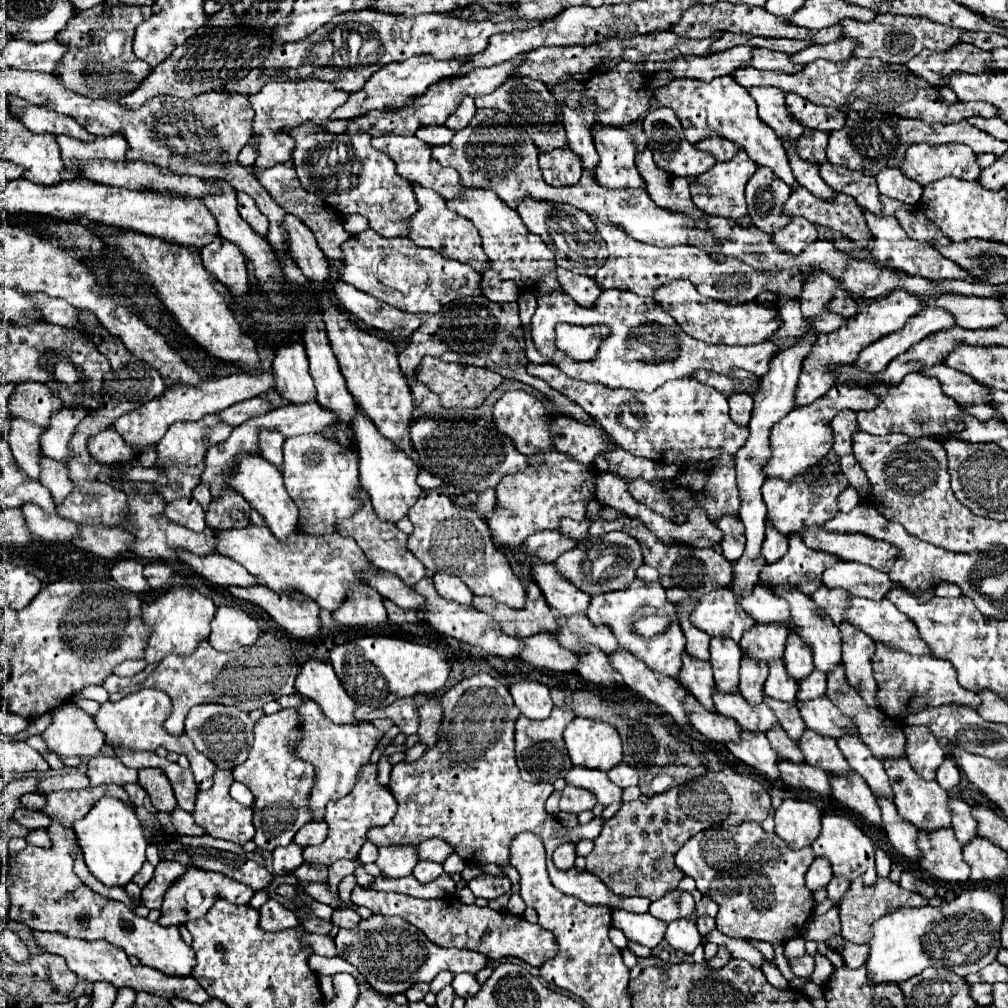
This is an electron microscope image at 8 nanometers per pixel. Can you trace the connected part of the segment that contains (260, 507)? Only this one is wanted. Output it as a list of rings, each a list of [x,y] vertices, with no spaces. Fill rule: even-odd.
[[[240,456],[240,464],[236,466],[236,472],[228,476],[228,484],[232,490],[240,492],[248,500],[248,504],[254,506],[264,516],[266,524],[270,526],[272,534],[278,540],[286,540],[296,530],[298,508],[294,500],[288,496],[288,490],[284,488],[282,472],[278,468],[272,468],[268,460],[264,460],[262,456]]]

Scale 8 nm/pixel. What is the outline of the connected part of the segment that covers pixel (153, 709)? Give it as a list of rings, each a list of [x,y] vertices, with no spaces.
[[[142,688],[126,698],[122,698],[120,702],[112,704],[112,702],[106,702],[100,706],[98,714],[94,716],[94,722],[98,724],[98,728],[106,734],[106,742],[112,746],[116,742],[124,744],[126,748],[130,750],[156,750],[160,746],[164,746],[166,750],[170,752],[176,752],[176,754],[184,754],[190,764],[192,764],[192,774],[194,774],[194,780],[198,784],[200,790],[208,790],[212,786],[212,776],[216,772],[216,764],[206,758],[202,752],[198,752],[192,744],[192,740],[188,740],[186,734],[180,734],[180,736],[172,736],[168,732],[164,732],[164,720],[170,716],[172,712],[172,704],[170,704],[170,698],[160,692],[160,690],[150,690],[150,688]]]

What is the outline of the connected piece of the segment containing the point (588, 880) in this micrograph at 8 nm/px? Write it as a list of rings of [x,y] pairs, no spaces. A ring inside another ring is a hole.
[[[486,672],[472,674],[456,682],[450,690],[442,696],[442,710],[444,716],[452,716],[456,708],[480,708],[480,712],[488,712],[488,716],[500,716],[500,740],[496,744],[488,744],[484,748],[484,760],[476,756],[476,760],[464,760],[464,764],[456,764],[448,752],[452,752],[452,740],[448,740],[448,732],[438,736],[440,744],[434,744],[422,758],[414,762],[396,764],[390,776],[390,790],[398,800],[398,812],[390,820],[390,824],[382,828],[372,828],[368,832],[368,840],[378,846],[390,844],[414,844],[428,838],[442,838],[450,842],[456,854],[468,864],[508,864],[510,860],[510,842],[520,832],[534,832],[542,838],[548,854],[548,874],[554,884],[564,894],[572,894],[586,904],[604,904],[604,906],[620,906],[628,912],[644,914],[648,912],[650,900],[646,898],[616,898],[610,894],[606,884],[600,884],[600,879],[586,870],[558,870],[552,862],[552,852],[556,846],[564,842],[578,842],[578,840],[594,840],[604,820],[598,816],[588,824],[578,824],[568,832],[558,820],[554,820],[546,810],[544,802],[554,792],[552,784],[530,784],[524,782],[516,760],[514,760],[514,722],[520,716],[508,686],[498,682]]]

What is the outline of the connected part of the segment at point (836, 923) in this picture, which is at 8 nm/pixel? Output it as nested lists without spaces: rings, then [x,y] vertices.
[[[836,906],[822,916],[812,916],[812,926],[806,926],[804,930],[804,938],[814,942],[828,942],[836,934],[840,934],[840,918]]]

